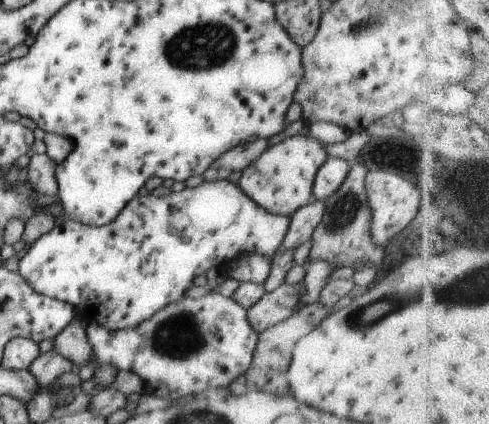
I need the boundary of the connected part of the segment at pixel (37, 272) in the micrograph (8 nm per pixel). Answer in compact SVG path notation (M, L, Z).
M228 179L219 181L204 181L201 185L188 188L185 187L179 192L172 192L167 196L154 196L147 194L138 194L134 196L127 206L121 210L119 216L109 222L107 225L101 225L100 227L87 226L81 224L81 222L75 222L70 218L65 218L61 226L55 226L51 232L43 234L41 238L37 238L30 246L28 252L21 258L18 265L17 272L21 278L24 278L35 292L43 294L51 298L57 298L59 300L69 302L73 305L75 311L80 313L83 317L91 318L97 324L101 324L103 328L111 330L111 332L117 332L117 330L125 330L125 328L133 328L139 326L141 322L149 320L153 314L157 314L161 308L169 306L171 302L177 302L177 300L183 300L187 290L193 287L193 280L197 276L206 275L212 267L219 267L221 264L227 264L231 260L235 260L239 254L247 252L247 254L259 254L259 256L272 256L279 250L281 242L289 230L290 217L279 216L279 214L271 214L267 210L263 210L257 202L253 202L239 186L231 183Z

